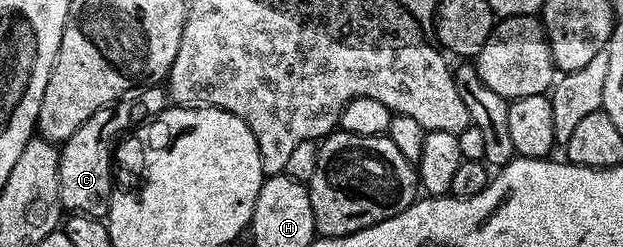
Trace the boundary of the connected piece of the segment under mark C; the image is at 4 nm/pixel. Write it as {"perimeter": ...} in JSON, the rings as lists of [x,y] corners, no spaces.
{"perimeter":[[[150,85],[138,94],[141,95],[133,102],[122,100],[93,113],[60,147],[60,198],[66,211],[98,218],[108,213],[113,191],[111,160],[115,144],[123,132],[144,123],[167,106],[167,94],[160,85]]]}

